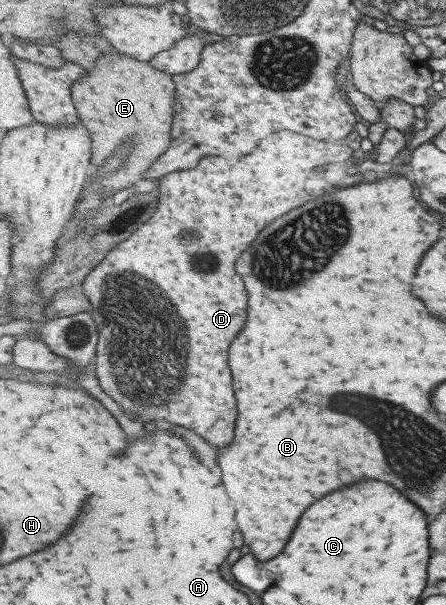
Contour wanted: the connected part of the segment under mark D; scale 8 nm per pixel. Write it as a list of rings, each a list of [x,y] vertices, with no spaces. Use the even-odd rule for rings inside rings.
[[[280,131],[280,133],[274,133],[274,135],[266,137],[262,141],[262,145],[254,153],[250,153],[246,157],[236,157],[236,159],[204,157],[194,171],[180,171],[180,173],[168,175],[160,185],[160,207],[158,207],[156,215],[142,229],[138,229],[130,237],[130,241],[124,241],[118,247],[114,247],[106,255],[106,259],[102,259],[102,263],[94,267],[82,283],[82,288],[92,302],[91,315],[96,321],[100,333],[99,347],[93,369],[96,372],[96,377],[100,380],[102,389],[114,401],[118,401],[128,413],[134,413],[138,421],[144,421],[144,423],[148,423],[148,421],[166,421],[166,423],[184,425],[188,429],[194,429],[198,435],[208,439],[212,445],[228,447],[228,443],[234,441],[236,417],[238,417],[238,405],[236,405],[236,395],[234,395],[234,379],[232,379],[232,369],[230,369],[228,357],[230,357],[232,341],[238,337],[238,333],[244,329],[244,325],[248,321],[248,291],[246,291],[246,285],[244,285],[242,277],[236,273],[236,261],[256,241],[256,237],[260,235],[262,229],[266,229],[278,217],[282,217],[282,215],[286,215],[286,213],[290,213],[290,211],[294,211],[294,209],[308,203],[308,191],[304,187],[306,187],[306,179],[308,179],[310,171],[314,171],[320,165],[346,161],[346,159],[352,157],[354,150],[353,147],[348,147],[345,138],[336,141],[320,141],[293,131]],[[142,281],[144,281],[146,295],[164,297],[164,299],[144,299]]]

